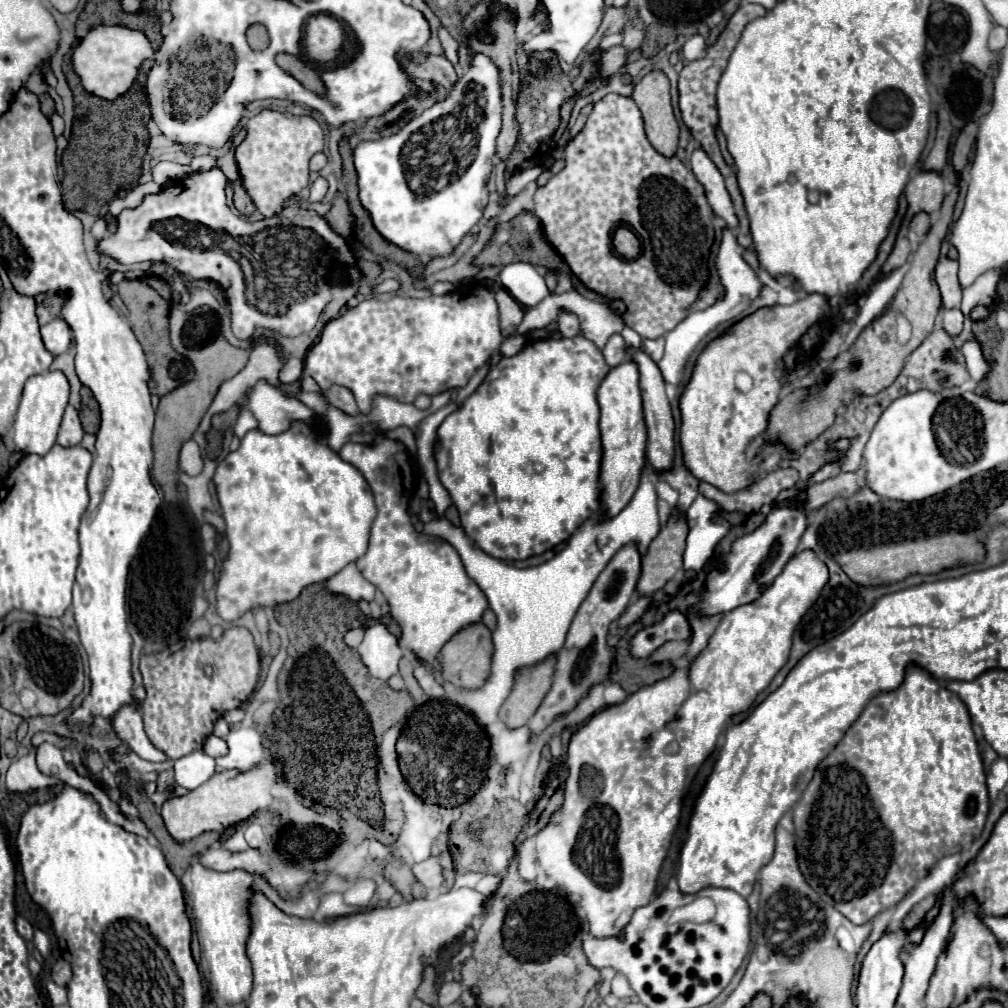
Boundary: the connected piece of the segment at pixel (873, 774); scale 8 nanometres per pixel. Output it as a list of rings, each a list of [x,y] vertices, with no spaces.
[[[912,666],[906,672],[904,684],[894,690],[894,692],[882,692],[876,698],[870,700],[870,704],[864,708],[862,716],[850,726],[846,736],[838,742],[838,746],[820,762],[816,768],[816,774],[808,788],[804,790],[802,798],[796,802],[792,810],[794,818],[794,828],[796,828],[796,850],[798,850],[798,862],[804,878],[808,884],[824,898],[826,904],[834,906],[838,912],[842,912],[850,922],[854,924],[866,924],[870,922],[876,914],[884,912],[886,908],[896,906],[920,880],[928,876],[928,870],[942,858],[960,852],[964,844],[972,844],[972,840],[982,832],[986,824],[986,816],[990,810],[990,798],[988,798],[988,788],[986,788],[986,772],[982,764],[982,754],[972,730],[972,720],[968,714],[968,708],[964,702],[952,694],[950,690],[942,688],[938,680],[934,680],[926,670]]]

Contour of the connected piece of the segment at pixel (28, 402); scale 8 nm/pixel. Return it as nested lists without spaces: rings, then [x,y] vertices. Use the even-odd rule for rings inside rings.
[[[52,370],[40,376],[30,376],[26,386],[24,386],[24,394],[14,418],[14,444],[18,450],[26,452],[26,454],[46,454],[54,442],[56,442],[56,434],[64,416],[64,408],[68,404],[68,396],[70,396],[70,384],[64,372],[60,370]]]

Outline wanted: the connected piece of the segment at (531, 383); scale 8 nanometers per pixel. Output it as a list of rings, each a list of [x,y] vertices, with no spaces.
[[[584,336],[574,338],[548,338],[548,340],[536,340],[522,348],[516,356],[502,358],[494,368],[490,368],[484,382],[476,388],[472,396],[464,400],[464,404],[446,416],[444,424],[438,428],[436,448],[434,448],[434,460],[438,466],[438,478],[442,486],[448,490],[452,504],[456,506],[460,514],[462,528],[466,536],[486,554],[498,558],[498,560],[526,560],[530,556],[542,554],[562,542],[566,542],[574,530],[588,520],[598,508],[600,508],[600,486],[598,486],[598,474],[600,474],[600,460],[602,460],[602,446],[600,446],[600,428],[598,428],[598,402],[596,392],[604,376],[610,372],[610,366],[602,364],[602,352],[594,346],[594,342],[586,340]]]

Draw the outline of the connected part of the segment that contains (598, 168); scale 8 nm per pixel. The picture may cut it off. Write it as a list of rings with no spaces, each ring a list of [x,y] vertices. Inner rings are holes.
[[[618,94],[604,96],[592,108],[582,132],[566,144],[564,160],[564,170],[552,174],[534,196],[534,214],[540,218],[548,242],[562,254],[570,270],[588,288],[610,298],[610,308],[642,338],[658,338],[670,332],[686,316],[688,306],[696,300],[700,288],[708,280],[706,264],[714,242],[714,228],[712,210],[706,202],[702,186],[696,182],[684,162],[680,162],[676,156],[664,158],[650,146],[638,106],[632,98]],[[622,224],[632,228],[642,242],[644,250],[636,260],[622,260],[614,256],[610,248],[610,232]]]

